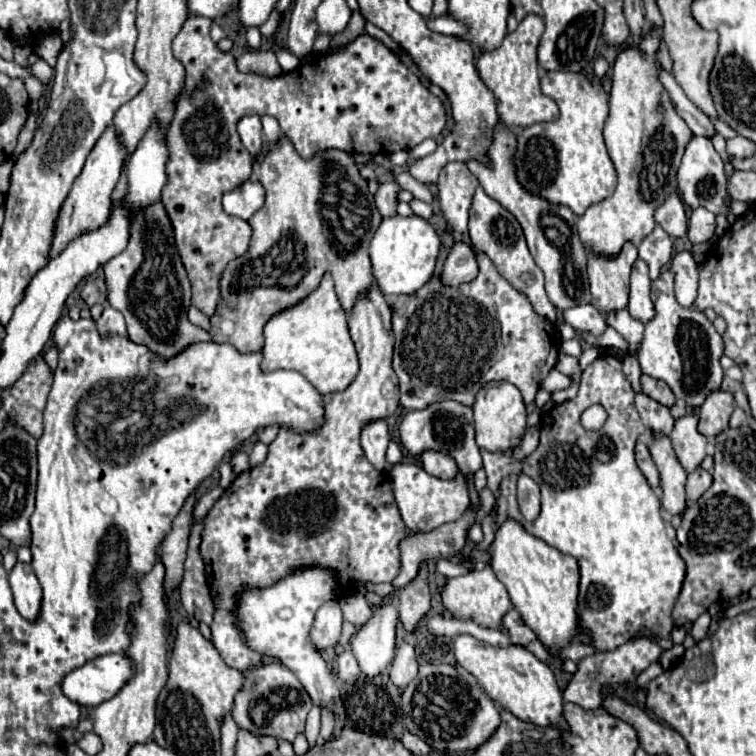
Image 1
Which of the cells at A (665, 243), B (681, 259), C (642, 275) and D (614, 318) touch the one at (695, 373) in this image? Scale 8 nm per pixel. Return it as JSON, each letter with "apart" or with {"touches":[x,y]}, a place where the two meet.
{"A":{"touches":[660,273]},"B":{"touches":[673,290]},"C":{"touches":[652,303]},"D":{"touches":[640,342]}}

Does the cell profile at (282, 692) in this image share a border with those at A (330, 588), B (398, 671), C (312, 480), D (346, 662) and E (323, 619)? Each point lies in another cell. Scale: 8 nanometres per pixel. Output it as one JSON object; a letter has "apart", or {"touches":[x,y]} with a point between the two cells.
{"A":{"touches":[297,678]},"B":"apart","C":{"touches":[258,665]},"D":"apart","E":"apart"}

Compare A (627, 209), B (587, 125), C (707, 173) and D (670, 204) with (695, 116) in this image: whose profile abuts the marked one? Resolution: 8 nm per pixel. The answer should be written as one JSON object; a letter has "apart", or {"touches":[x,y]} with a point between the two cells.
{"A":{"touches":[672,102]},"B":"apart","C":{"touches":[703,136]},"D":"apart"}

